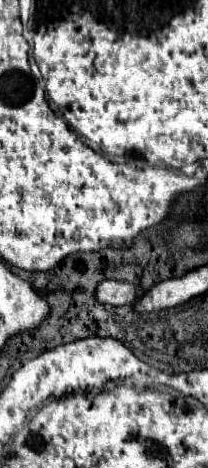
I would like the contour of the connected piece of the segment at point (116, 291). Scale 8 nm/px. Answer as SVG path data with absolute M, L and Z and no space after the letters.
M103 280L95 290L95 300L107 306L123 306L135 300L135 286L119 280Z

